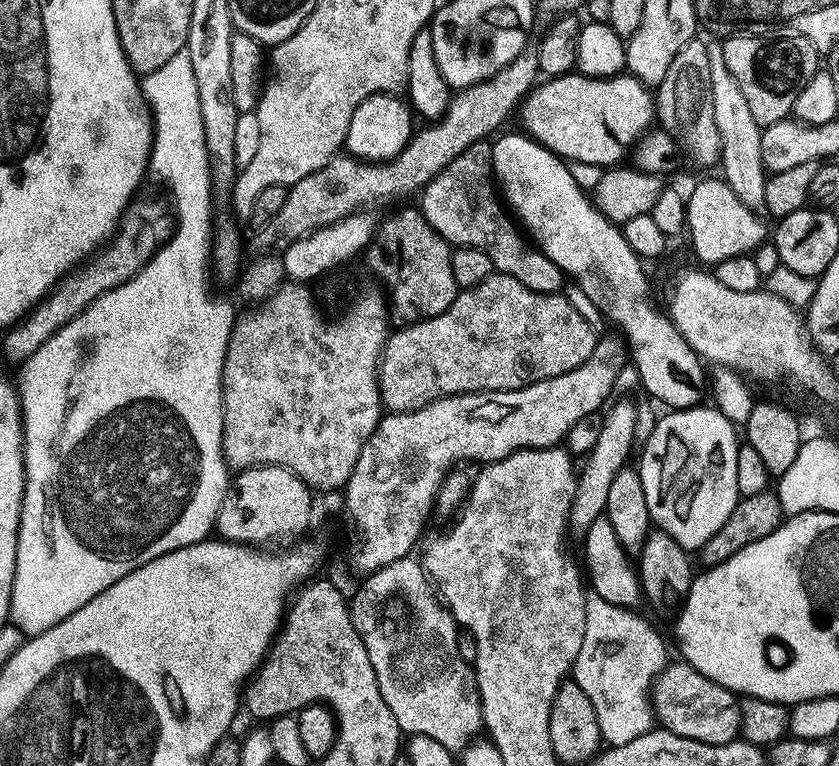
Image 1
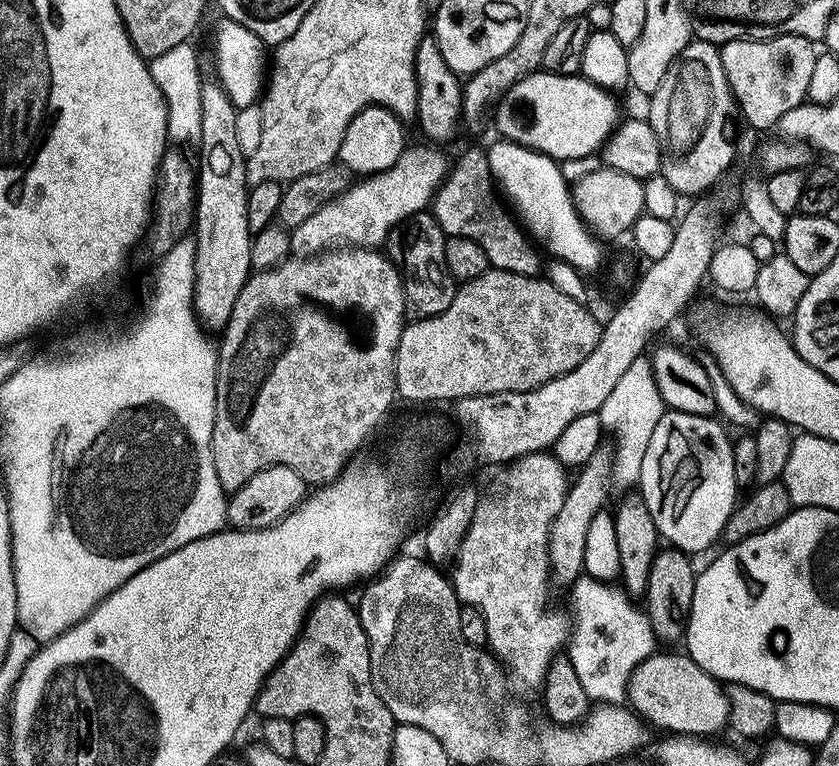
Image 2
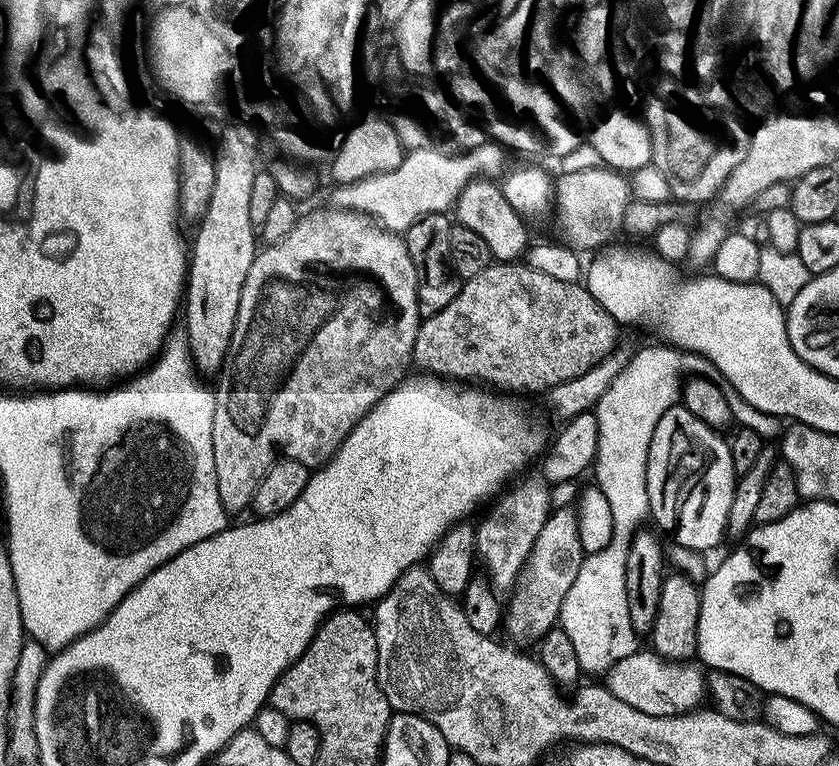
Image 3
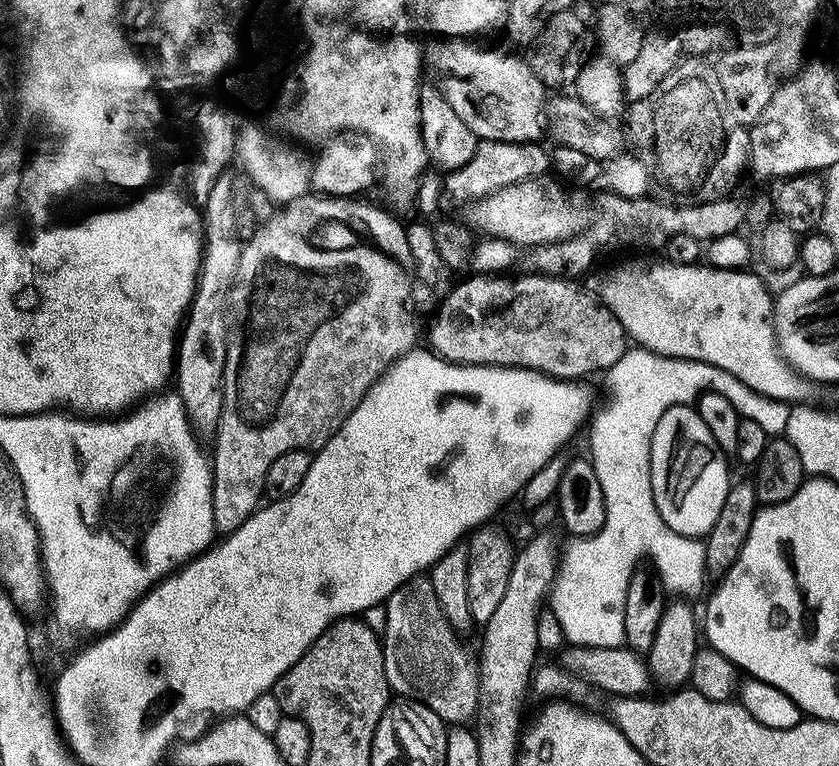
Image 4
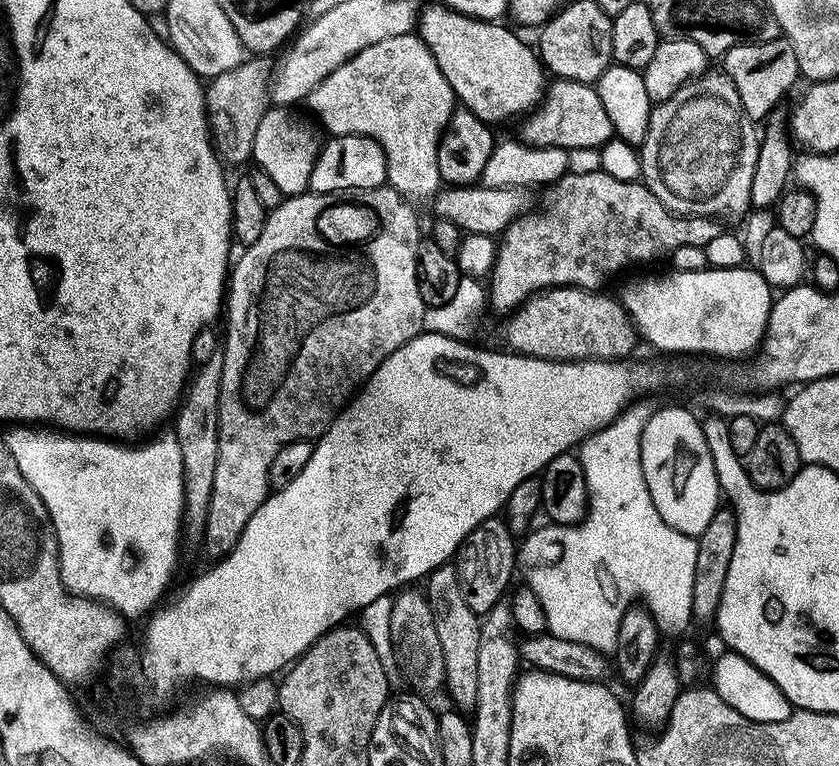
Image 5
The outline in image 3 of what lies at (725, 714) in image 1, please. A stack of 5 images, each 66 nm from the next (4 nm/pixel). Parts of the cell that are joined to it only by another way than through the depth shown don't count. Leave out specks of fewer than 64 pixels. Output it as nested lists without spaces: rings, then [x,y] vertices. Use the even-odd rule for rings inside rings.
[[[640,648],[605,671],[604,685],[616,698],[646,714],[681,714],[695,709],[706,696],[705,675],[692,665],[687,661],[667,660],[650,648]]]

